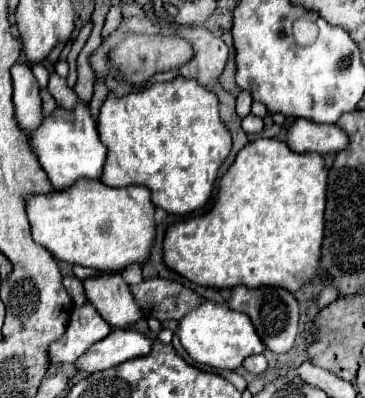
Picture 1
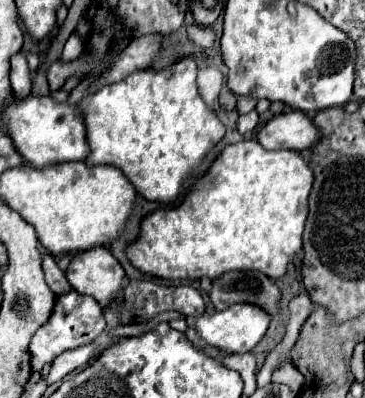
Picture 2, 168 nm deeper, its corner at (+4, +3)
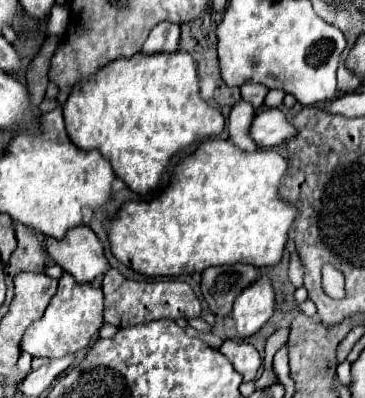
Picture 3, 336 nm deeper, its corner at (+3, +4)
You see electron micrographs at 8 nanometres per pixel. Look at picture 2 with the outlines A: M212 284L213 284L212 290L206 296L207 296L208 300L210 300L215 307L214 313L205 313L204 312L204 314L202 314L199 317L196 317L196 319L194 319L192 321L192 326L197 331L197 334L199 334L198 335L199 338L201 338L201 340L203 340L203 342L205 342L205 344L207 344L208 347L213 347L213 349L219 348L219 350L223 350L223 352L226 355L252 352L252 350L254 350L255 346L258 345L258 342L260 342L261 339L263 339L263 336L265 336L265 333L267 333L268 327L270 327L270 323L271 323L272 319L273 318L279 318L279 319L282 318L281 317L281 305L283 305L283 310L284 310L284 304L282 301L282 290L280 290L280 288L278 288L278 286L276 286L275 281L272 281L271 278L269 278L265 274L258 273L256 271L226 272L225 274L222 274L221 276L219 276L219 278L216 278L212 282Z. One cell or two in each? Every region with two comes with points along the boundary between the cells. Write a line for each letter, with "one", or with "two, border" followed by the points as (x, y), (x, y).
A: two, border (215, 310), (222, 310), (229, 305), (242, 302), (255, 305), (272, 318)

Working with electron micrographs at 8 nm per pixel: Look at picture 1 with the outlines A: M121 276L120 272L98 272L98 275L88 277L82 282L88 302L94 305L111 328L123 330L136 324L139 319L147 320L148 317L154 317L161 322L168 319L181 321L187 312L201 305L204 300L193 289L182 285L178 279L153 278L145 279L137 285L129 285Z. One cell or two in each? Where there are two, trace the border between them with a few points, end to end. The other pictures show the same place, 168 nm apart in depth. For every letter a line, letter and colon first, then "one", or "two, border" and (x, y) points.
A: two, border (130, 285), (130, 292), (142, 317)

